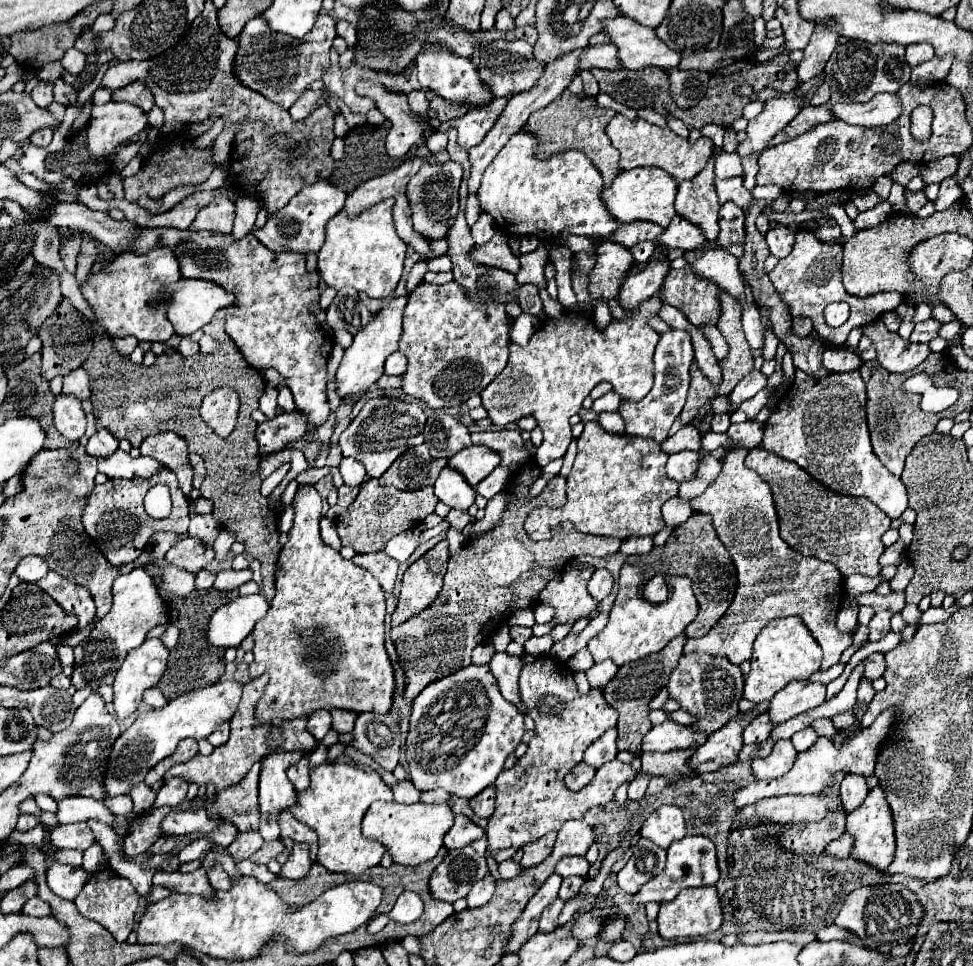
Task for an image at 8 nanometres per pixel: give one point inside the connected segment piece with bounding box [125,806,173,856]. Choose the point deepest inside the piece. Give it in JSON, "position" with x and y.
{"position":[137,841]}

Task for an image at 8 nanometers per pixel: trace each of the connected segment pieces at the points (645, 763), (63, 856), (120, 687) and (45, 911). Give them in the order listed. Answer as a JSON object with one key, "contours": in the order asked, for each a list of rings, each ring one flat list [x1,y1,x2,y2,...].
{"contours":[[[693,748,687,750,673,750,673,752,643,752,641,758,641,770,639,774,651,774,651,776,665,776,669,780,685,774,693,774,693,770,687,768,689,756,695,752]],[[59,850,57,854,55,854,55,858,59,860,59,862,67,862,67,864,71,864,71,866,81,866,81,852,79,850]],[[147,638,139,648,131,650,127,654,127,658,123,660,121,668,117,670,115,682,113,682,113,692,115,692,113,706,115,706,117,718,127,718,137,710,141,696,143,696,143,690,155,686,161,680,161,676,167,668,167,656,169,656,169,650,163,646,163,642,159,638]],[[31,898,23,906,23,914,29,914,29,916,49,916,51,908,49,908,47,902,41,902,39,898]]]}

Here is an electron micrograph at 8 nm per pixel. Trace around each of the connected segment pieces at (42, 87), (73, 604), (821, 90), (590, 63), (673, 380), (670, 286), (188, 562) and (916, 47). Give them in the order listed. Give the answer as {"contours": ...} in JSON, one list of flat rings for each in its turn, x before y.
{"contours":[[[39,82,39,84,33,88,31,98,33,98,33,102,35,102,39,108,47,108,47,106,53,102,53,84,51,84,51,82]],[[53,570,45,578,41,578,37,586,45,590,67,614,77,616,75,632,85,630,95,622,95,602,83,586,69,582,67,578,59,576]],[[821,84,819,88,817,88,817,92,813,94,813,98,811,98,811,106,821,106,821,104,827,104,827,100,829,100,829,96,831,96,831,90,829,90,829,86,827,84]],[[601,44,601,46,591,46,585,50,579,70,589,70,589,68,605,68,605,70,617,70,619,66,619,54,615,46,611,44]],[[667,330,661,334,655,348,655,384,651,392,639,402,621,402,619,414,625,420,625,434,653,438,663,442,669,434,673,420,681,414,689,390,689,366,693,362,691,336,685,330]],[[687,264,681,270,671,270,665,288,661,292,661,300,677,306,691,324,715,324,719,318,719,286,707,280,699,280,691,266]],[[181,538,173,544,173,548,165,554,165,562,177,568,183,568,191,574,197,574,207,568,207,564,215,558,213,548,205,548,195,538]],[[913,44,905,52,905,60,911,68,915,68,923,62,929,62,931,58,933,58,933,46,931,44]]]}

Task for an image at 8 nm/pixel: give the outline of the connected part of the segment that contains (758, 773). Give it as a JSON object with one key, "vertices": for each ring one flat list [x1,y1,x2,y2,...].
{"vertices":[[779,740,767,758,751,760,751,772,755,778,781,776,791,768,795,756,797,756,797,750,793,748,791,740]]}

